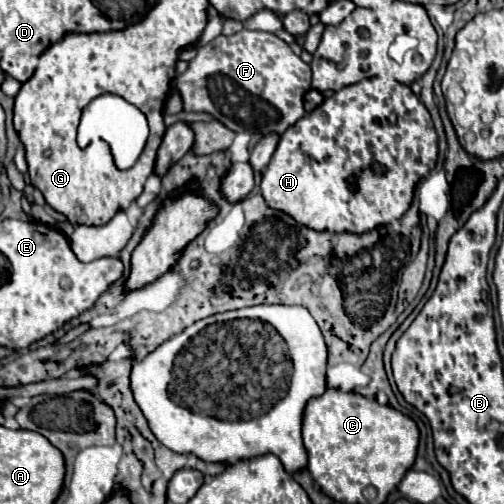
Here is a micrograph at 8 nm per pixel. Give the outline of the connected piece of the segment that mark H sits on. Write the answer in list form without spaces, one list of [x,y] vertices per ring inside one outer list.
[[[372,77],[336,91],[324,99],[320,107],[306,113],[302,119],[298,119],[298,123],[288,127],[262,173],[260,189],[268,207],[290,215],[308,229],[332,233],[366,233],[380,225],[392,223],[408,211],[416,183],[426,175],[426,171],[430,173],[430,169],[434,169],[436,157],[436,131],[428,109],[420,103],[410,87],[396,83],[394,79]]]

